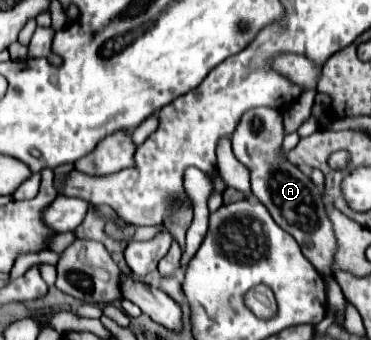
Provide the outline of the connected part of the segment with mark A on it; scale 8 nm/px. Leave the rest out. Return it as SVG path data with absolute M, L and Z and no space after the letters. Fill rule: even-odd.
M258 107L248 109L242 115L232 135L232 149L236 159L248 165L252 171L252 193L266 205L272 219L298 241L304 257L318 269L318 273L326 277L326 273L330 273L330 265L334 263L336 249L332 221L326 217L322 193L312 183L312 179L308 179L296 165L282 157L282 139L284 127L280 111Z

